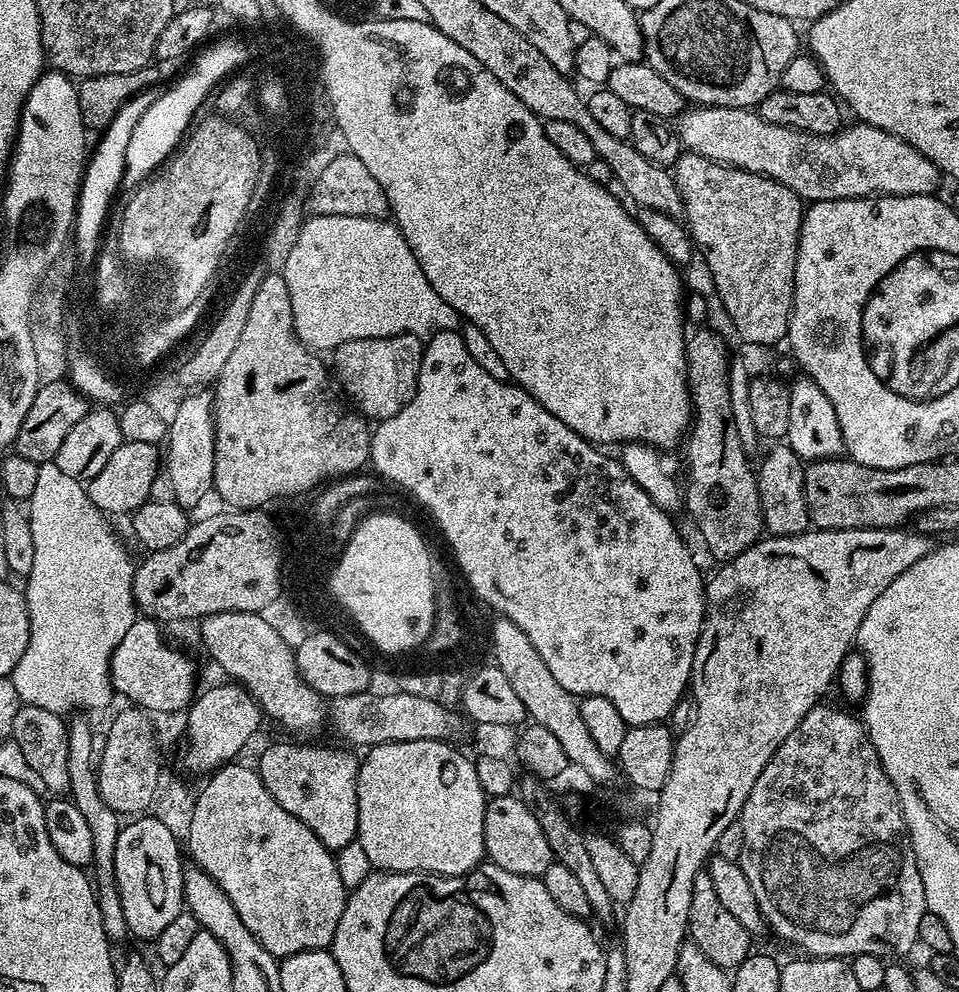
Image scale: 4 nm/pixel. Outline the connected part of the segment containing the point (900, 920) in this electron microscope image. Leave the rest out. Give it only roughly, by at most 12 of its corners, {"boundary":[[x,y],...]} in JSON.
{"boundary":[[817,704],[738,817],[771,931],[918,944],[928,903],[863,723]]}

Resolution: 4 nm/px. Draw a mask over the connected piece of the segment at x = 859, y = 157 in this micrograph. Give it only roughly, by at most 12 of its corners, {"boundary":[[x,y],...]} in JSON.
{"boundary":[[692,106],[687,151],[805,202],[931,196],[940,168],[863,122],[819,136]]}

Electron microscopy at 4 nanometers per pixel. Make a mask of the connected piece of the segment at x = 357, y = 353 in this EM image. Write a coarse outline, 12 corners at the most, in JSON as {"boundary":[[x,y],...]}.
{"boundary":[[421,337],[340,343],[337,383],[362,416],[391,419],[416,393]]}

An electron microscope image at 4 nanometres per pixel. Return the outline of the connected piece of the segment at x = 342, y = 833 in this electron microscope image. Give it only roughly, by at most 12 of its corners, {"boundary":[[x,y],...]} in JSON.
{"boundary":[[272,744],[270,798],[333,854],[357,839],[360,760],[347,747]]}

